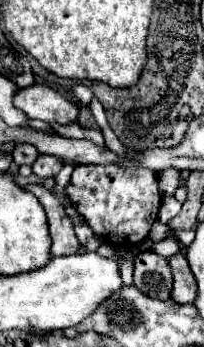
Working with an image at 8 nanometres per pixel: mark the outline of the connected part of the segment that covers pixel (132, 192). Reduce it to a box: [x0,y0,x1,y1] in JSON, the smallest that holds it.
[67,165,161,247]

